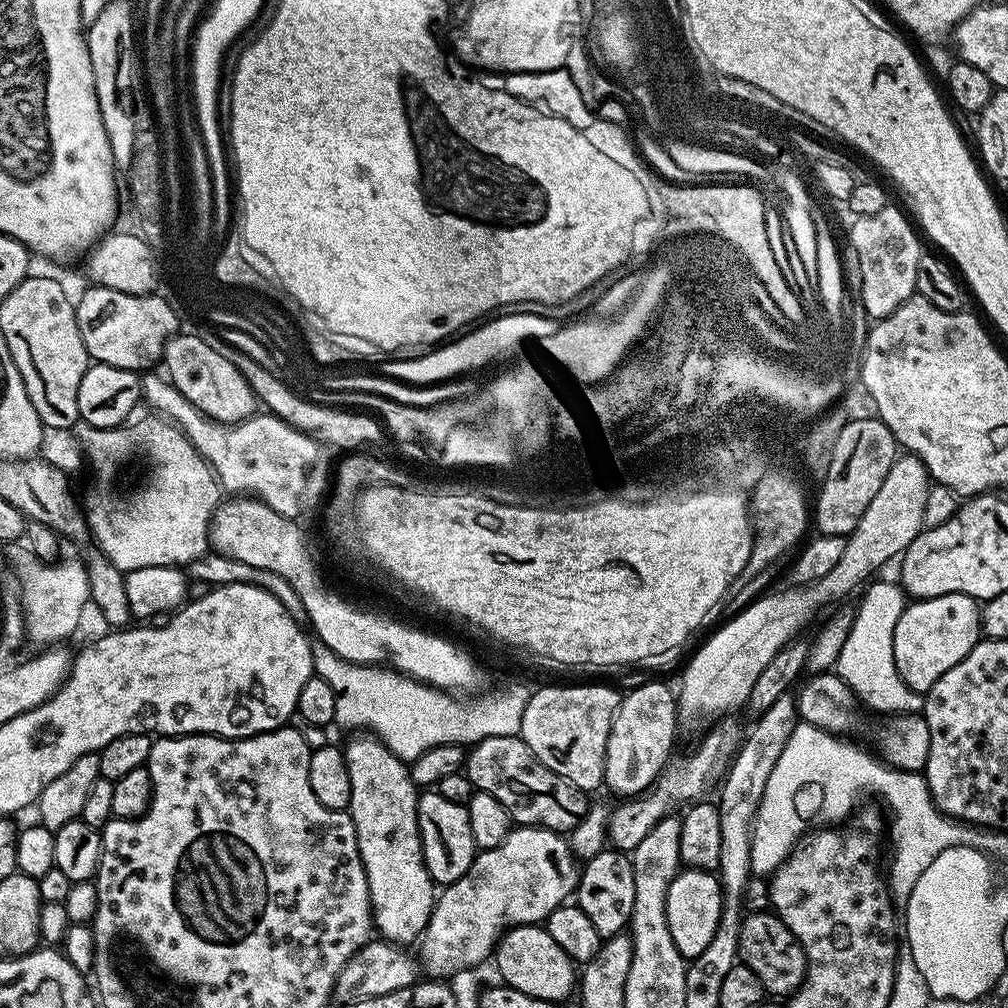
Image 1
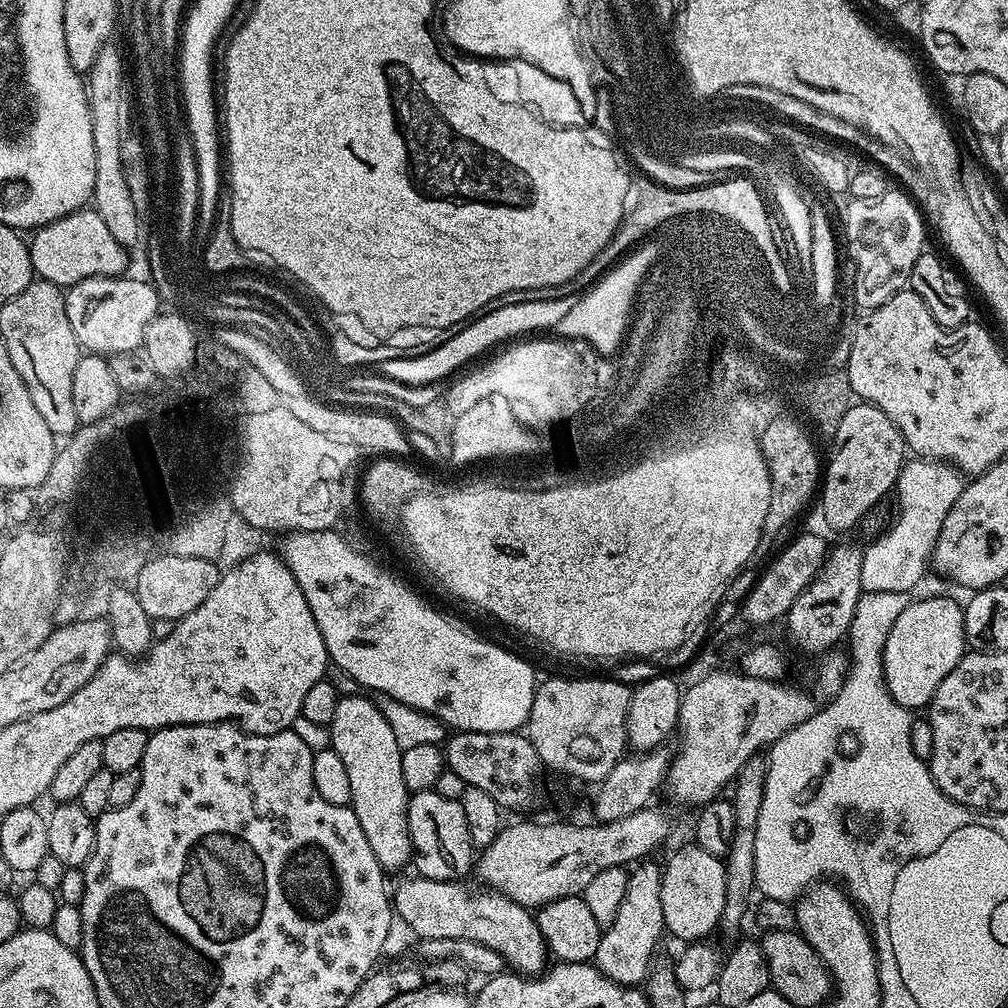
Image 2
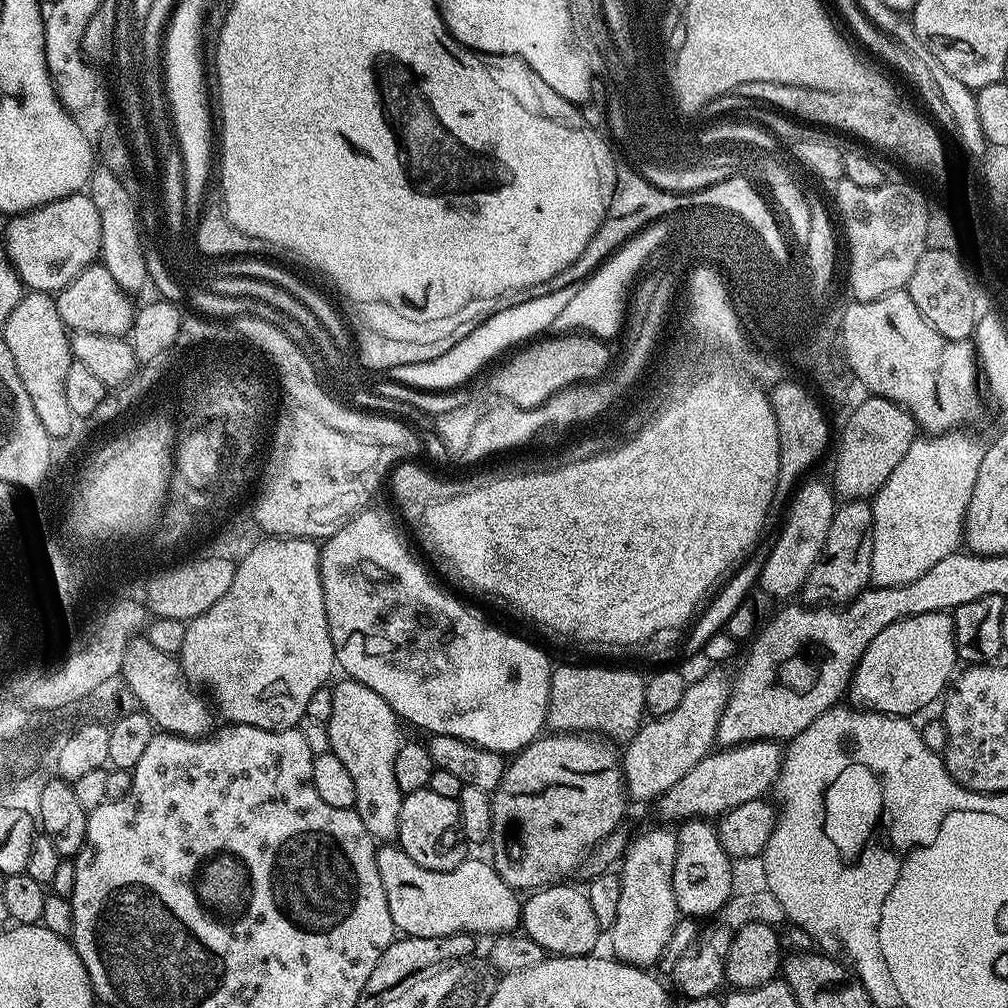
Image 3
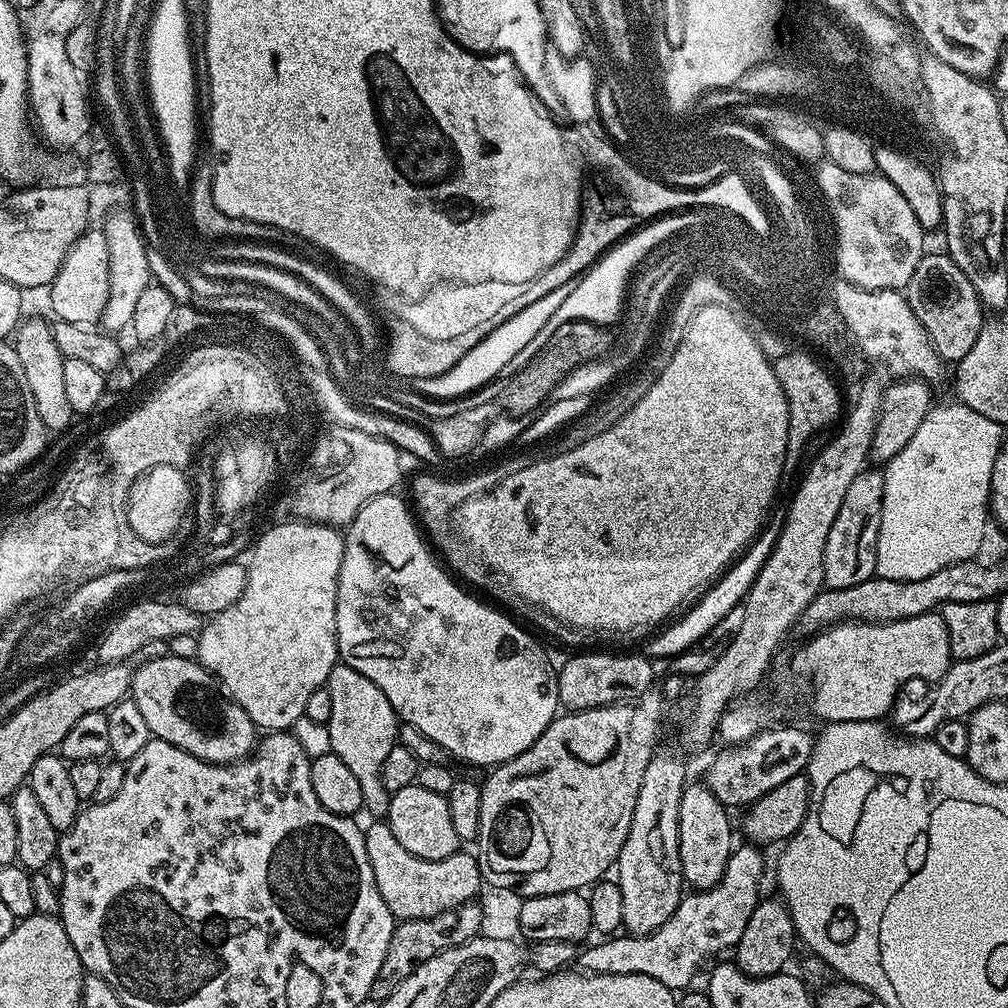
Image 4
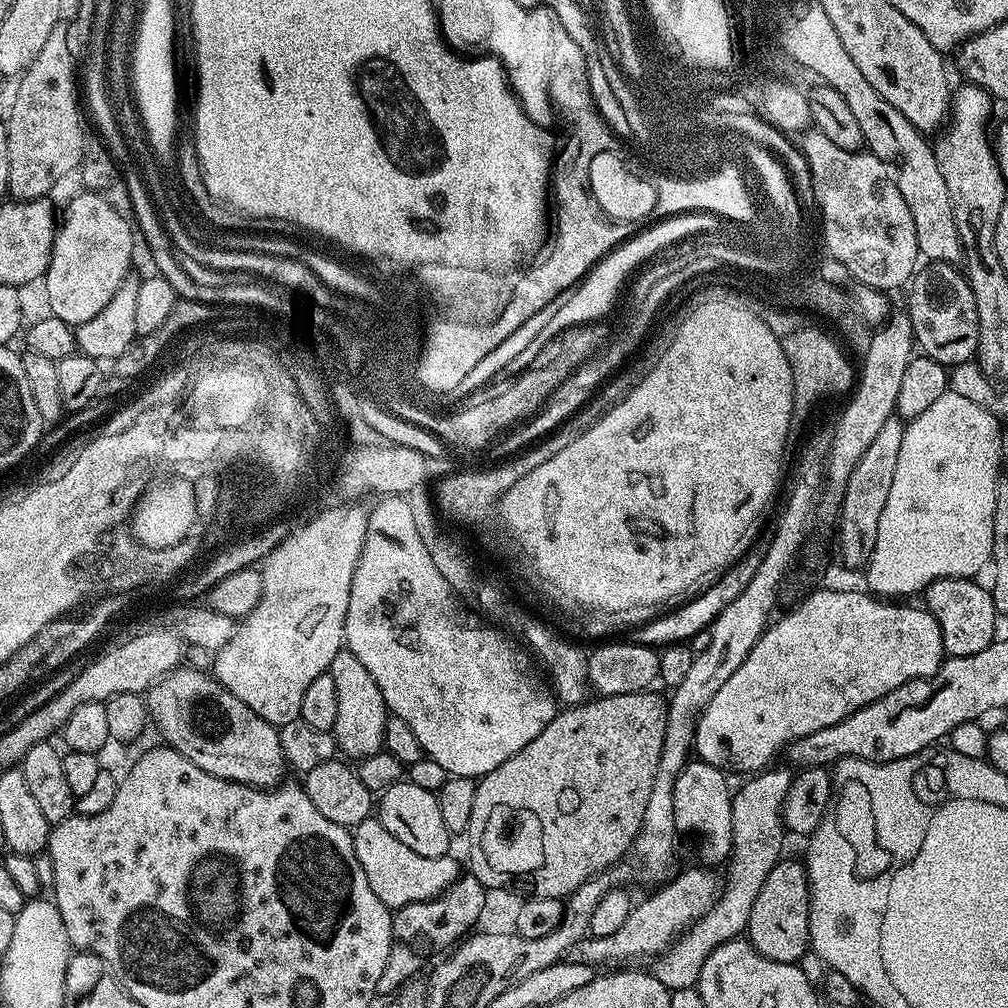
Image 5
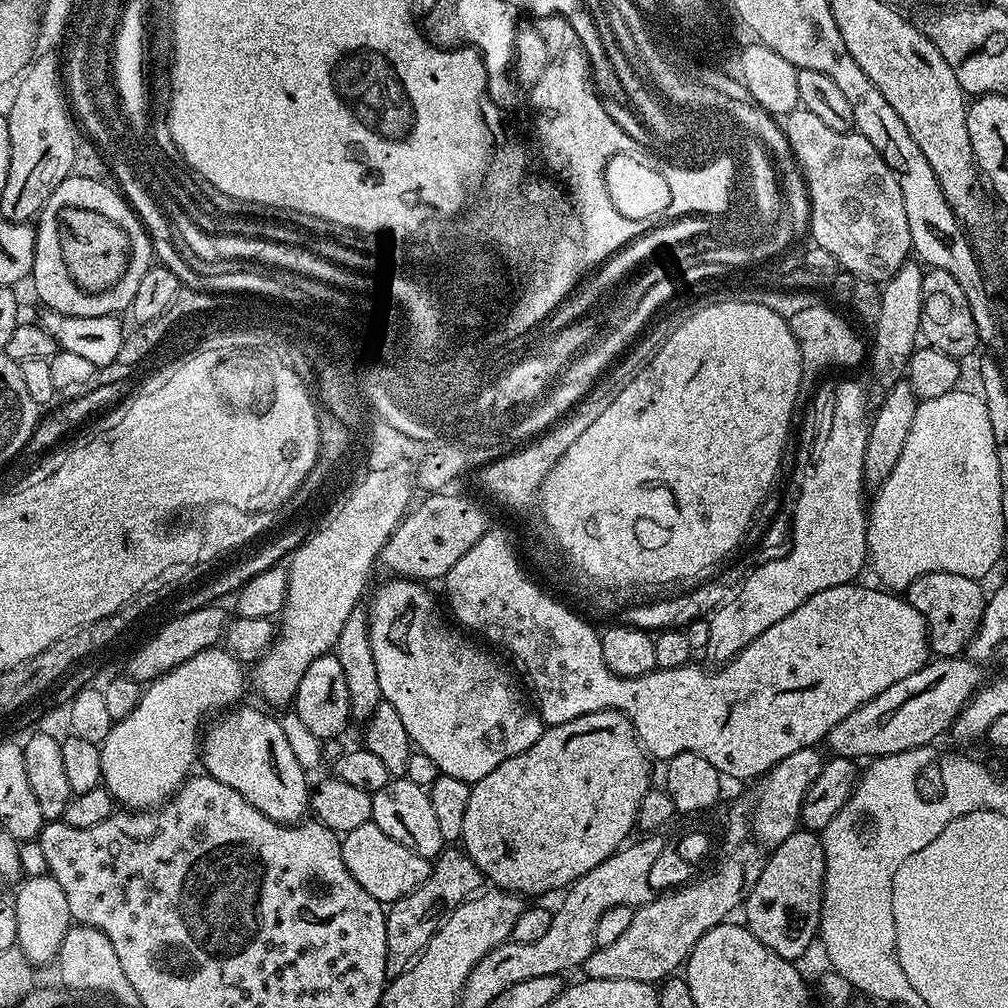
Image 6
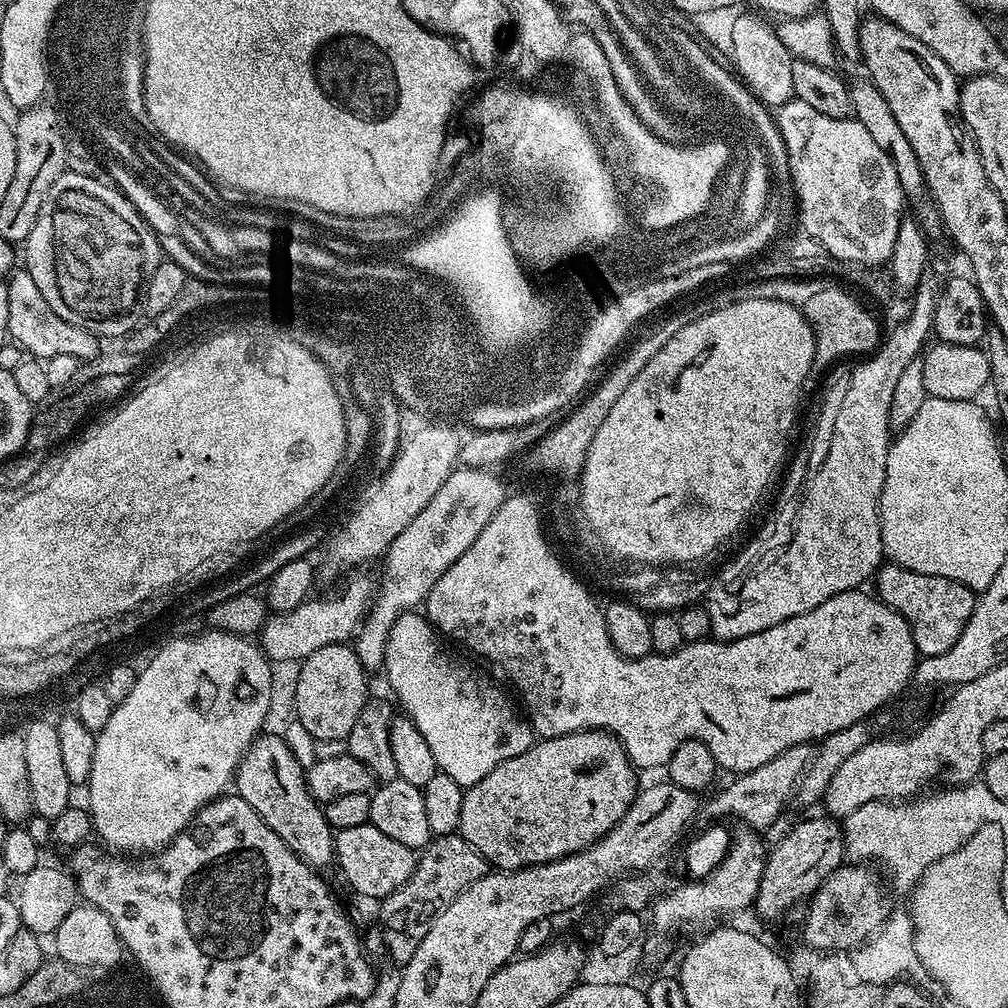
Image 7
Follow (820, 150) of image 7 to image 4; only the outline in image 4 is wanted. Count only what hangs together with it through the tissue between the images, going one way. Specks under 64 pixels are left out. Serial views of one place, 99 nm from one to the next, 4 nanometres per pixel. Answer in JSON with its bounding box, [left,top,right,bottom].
[815,162,926,289]

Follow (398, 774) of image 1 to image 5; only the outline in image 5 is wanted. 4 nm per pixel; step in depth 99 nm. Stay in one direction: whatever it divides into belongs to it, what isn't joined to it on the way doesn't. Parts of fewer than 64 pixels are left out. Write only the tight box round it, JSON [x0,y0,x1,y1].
[327,650,390,762]

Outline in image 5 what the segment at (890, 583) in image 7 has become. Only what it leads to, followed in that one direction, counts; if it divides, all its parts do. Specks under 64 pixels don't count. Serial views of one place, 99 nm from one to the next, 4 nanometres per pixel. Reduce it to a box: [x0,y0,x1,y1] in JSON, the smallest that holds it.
[922,578,998,656]

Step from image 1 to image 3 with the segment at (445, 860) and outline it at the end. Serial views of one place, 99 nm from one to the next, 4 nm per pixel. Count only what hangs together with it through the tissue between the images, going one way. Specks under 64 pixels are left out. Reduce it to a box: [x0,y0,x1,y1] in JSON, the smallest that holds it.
[396,788,466,870]

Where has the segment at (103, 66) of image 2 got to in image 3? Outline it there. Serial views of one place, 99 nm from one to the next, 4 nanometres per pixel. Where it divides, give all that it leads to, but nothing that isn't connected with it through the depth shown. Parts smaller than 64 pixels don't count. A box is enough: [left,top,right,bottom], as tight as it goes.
[86,166,149,294]

